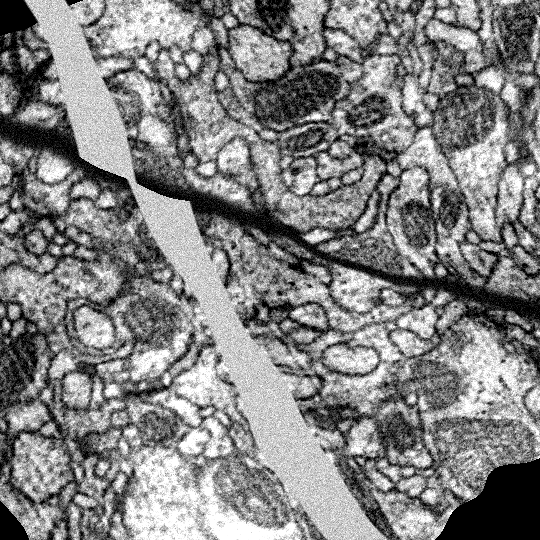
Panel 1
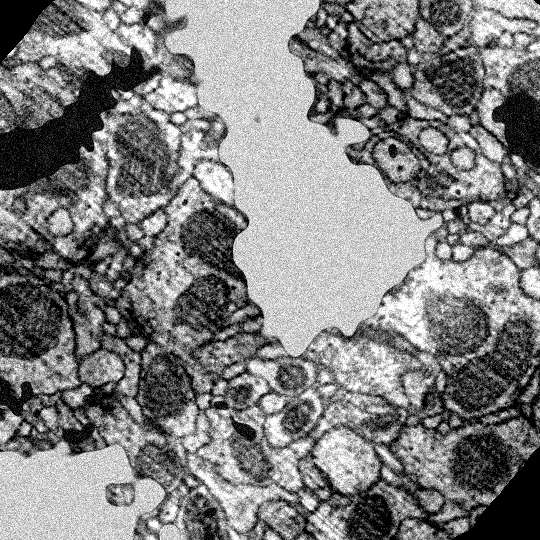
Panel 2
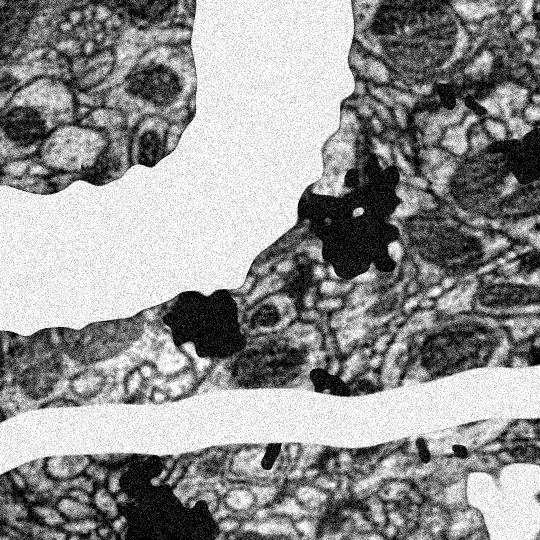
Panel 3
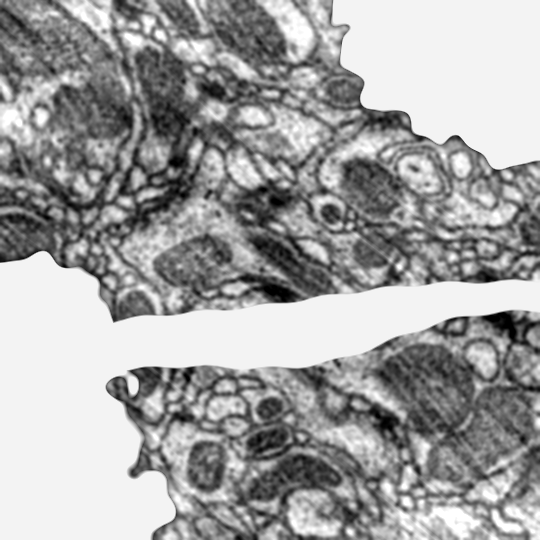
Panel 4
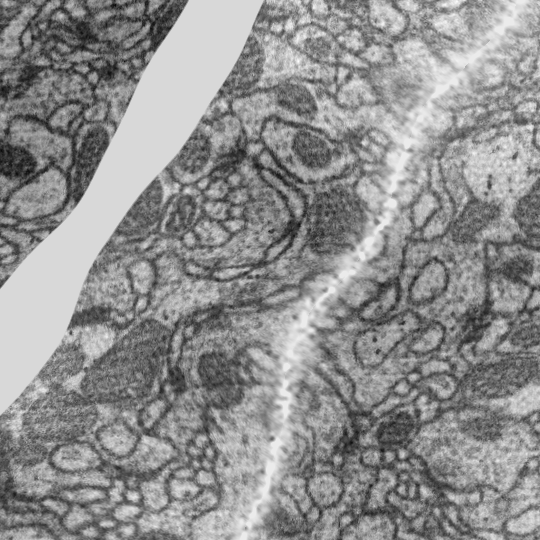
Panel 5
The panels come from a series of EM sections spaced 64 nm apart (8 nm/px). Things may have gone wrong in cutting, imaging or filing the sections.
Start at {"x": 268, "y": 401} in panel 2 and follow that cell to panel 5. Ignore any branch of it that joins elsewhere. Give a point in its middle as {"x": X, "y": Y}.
{"x": 218, "y": 190}

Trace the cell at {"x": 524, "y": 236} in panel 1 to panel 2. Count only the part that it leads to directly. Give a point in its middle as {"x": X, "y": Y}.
{"x": 49, "y": 416}

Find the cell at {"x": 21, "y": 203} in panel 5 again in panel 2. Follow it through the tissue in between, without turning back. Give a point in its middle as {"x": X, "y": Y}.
{"x": 349, "y": 462}

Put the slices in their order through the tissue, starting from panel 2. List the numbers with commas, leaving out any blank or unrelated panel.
2, 3, 4, 1, 5

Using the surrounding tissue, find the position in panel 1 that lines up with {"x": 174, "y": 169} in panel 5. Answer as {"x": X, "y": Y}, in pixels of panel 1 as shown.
{"x": 342, "y": 109}

